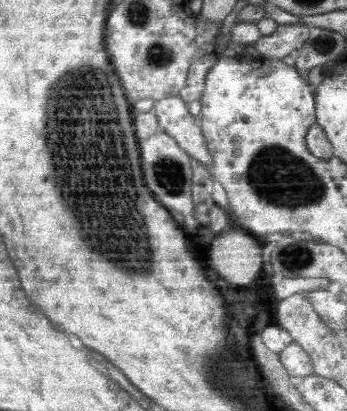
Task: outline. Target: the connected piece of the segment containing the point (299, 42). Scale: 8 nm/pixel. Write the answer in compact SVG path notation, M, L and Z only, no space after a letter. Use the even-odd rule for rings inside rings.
M279 25L277 31L269 36L261 36L253 46L264 58L281 60L293 50L299 50L309 38L310 28L307 25Z

